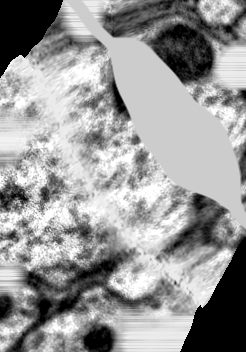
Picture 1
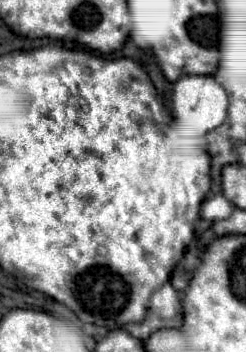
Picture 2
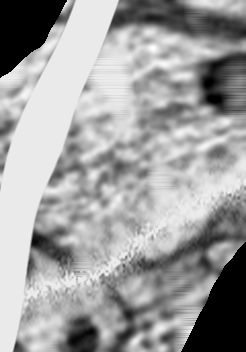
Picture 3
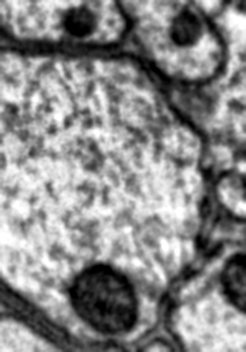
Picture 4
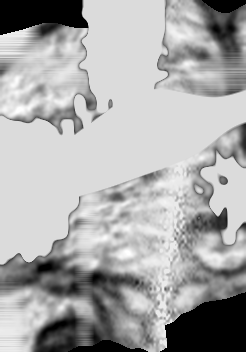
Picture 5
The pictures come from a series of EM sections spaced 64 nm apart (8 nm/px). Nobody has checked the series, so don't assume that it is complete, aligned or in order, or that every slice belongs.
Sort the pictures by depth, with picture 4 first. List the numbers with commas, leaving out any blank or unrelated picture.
4, 3, 1, 5, 2

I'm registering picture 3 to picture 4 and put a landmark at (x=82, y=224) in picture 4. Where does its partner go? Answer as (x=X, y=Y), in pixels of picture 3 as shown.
(x=156, y=115)

